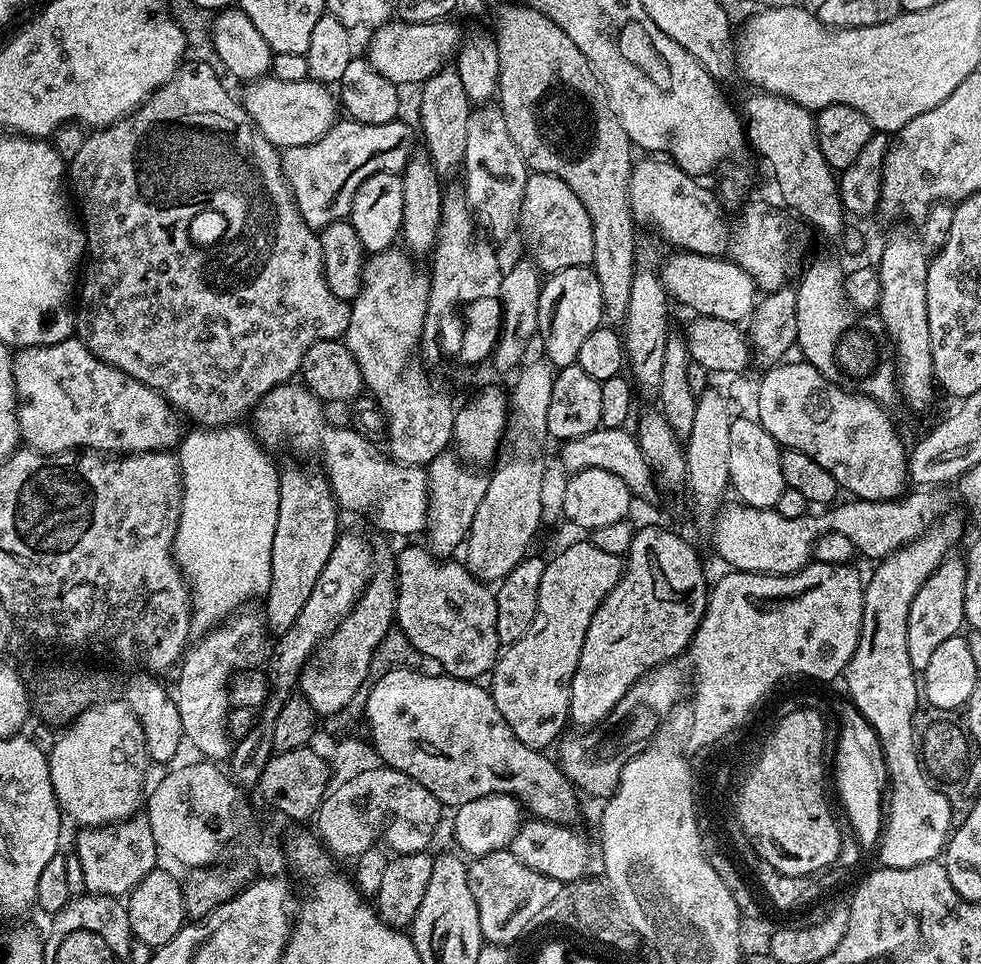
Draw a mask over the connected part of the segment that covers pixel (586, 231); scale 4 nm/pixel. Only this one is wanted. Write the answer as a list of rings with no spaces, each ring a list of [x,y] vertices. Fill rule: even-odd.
[[[541,172],[529,175],[520,207],[518,236],[524,239],[529,252],[527,255],[541,273],[582,268],[592,263],[594,230],[590,226],[590,214],[586,214],[586,206],[578,202],[578,194],[574,194],[562,178]]]

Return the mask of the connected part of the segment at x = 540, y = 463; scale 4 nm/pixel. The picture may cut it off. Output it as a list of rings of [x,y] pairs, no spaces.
[[[539,358],[532,362],[527,361],[518,371],[518,378],[514,384],[514,392],[510,394],[510,411],[506,440],[510,442],[512,455],[506,460],[501,459],[496,470],[489,475],[486,495],[478,506],[477,513],[468,531],[468,538],[464,543],[466,558],[464,565],[472,576],[479,578],[487,584],[499,582],[529,553],[528,548],[533,540],[541,522],[544,522],[543,508],[541,506],[542,476],[547,461],[540,454],[543,440],[549,439],[548,418],[550,406],[550,393],[553,390],[555,367],[547,359]]]

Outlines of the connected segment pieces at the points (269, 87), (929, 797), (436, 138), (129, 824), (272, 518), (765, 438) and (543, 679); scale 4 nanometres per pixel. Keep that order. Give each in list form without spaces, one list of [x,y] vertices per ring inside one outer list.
[[[267,74],[245,83],[243,88],[246,114],[277,150],[318,142],[338,119],[338,100],[333,89],[311,78],[302,82],[282,82],[277,76]]]
[[[952,516],[947,518],[941,518],[928,529],[914,542],[910,542],[906,546],[902,546],[896,552],[890,553],[879,561],[875,565],[876,568],[872,572],[872,577],[867,577],[864,585],[864,609],[862,610],[862,630],[860,631],[860,637],[858,638],[858,646],[854,650],[854,654],[850,658],[848,667],[846,669],[846,677],[848,676],[848,692],[850,695],[851,703],[856,705],[861,715],[864,716],[866,722],[873,727],[874,734],[879,740],[879,751],[882,753],[882,764],[886,769],[886,780],[890,785],[890,796],[892,792],[892,801],[890,799],[886,804],[886,823],[883,825],[883,833],[878,843],[878,853],[880,852],[879,863],[886,868],[909,868],[910,866],[918,866],[919,864],[925,864],[931,860],[937,859],[943,853],[950,833],[953,831],[954,825],[952,823],[952,811],[950,810],[950,802],[939,787],[930,779],[924,765],[921,763],[921,755],[918,751],[918,728],[916,732],[916,696],[918,700],[918,674],[910,666],[910,653],[906,650],[906,626],[908,625],[908,615],[910,614],[910,604],[914,602],[914,594],[918,594],[918,590],[922,586],[922,582],[926,582],[926,578],[930,578],[930,574],[934,574],[934,570],[943,562],[943,560],[949,559],[952,547],[960,540],[960,535],[964,532],[964,524],[958,517]]]
[[[446,66],[438,74],[424,81],[420,92],[420,128],[422,144],[426,149],[437,176],[447,178],[461,171],[466,154],[466,122],[474,110],[473,101],[469,100],[458,78],[455,67]]]
[[[144,814],[100,827],[81,827],[78,832],[74,853],[82,864],[85,886],[91,895],[127,897],[158,866],[158,849]]]
[[[225,426],[222,428],[197,427],[183,437],[178,445],[178,459],[180,461],[180,481],[184,487],[182,506],[180,507],[180,521],[176,537],[172,543],[172,557],[188,581],[188,590],[192,602],[192,632],[203,634],[215,628],[217,624],[224,623],[229,616],[237,610],[243,609],[244,604],[252,595],[263,598],[268,595],[270,586],[270,550],[274,550],[274,526],[278,526],[278,494],[280,493],[280,473],[277,465],[272,465],[272,459],[265,449],[261,448],[256,437],[240,426]]]
[[[737,415],[730,426],[730,478],[731,491],[737,492],[739,503],[752,508],[775,508],[786,487],[782,478],[781,446],[751,415]]]
[[[587,539],[576,545],[568,545],[557,551],[553,560],[544,565],[542,586],[538,586],[538,610],[534,614],[534,622],[530,622],[530,630],[518,638],[518,642],[507,645],[500,653],[500,659],[492,667],[490,673],[490,691],[494,698],[494,706],[506,718],[506,726],[514,730],[514,738],[531,748],[548,750],[561,739],[565,731],[564,723],[570,717],[570,686],[574,678],[574,670],[578,670],[578,654],[582,654],[582,642],[586,642],[586,630],[590,630],[590,618],[598,610],[598,606],[614,590],[624,573],[624,560],[614,554],[605,554],[598,550]]]

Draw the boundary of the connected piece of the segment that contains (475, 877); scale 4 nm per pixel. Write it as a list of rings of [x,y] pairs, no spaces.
[[[508,850],[475,857],[468,864],[468,881],[470,894],[474,894],[478,906],[478,926],[485,941],[501,946],[512,946],[531,926],[532,919],[542,916],[542,910],[557,897],[562,885],[561,881],[530,870],[530,866],[522,866]]]

